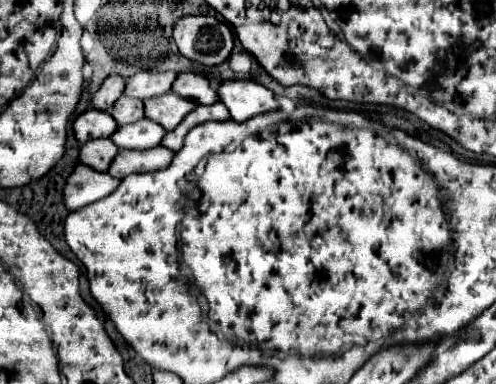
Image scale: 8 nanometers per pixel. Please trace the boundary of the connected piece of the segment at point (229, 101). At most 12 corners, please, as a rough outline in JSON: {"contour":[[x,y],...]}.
{"contour":[[223,81],[217,93],[237,123],[279,109],[255,81]]}

